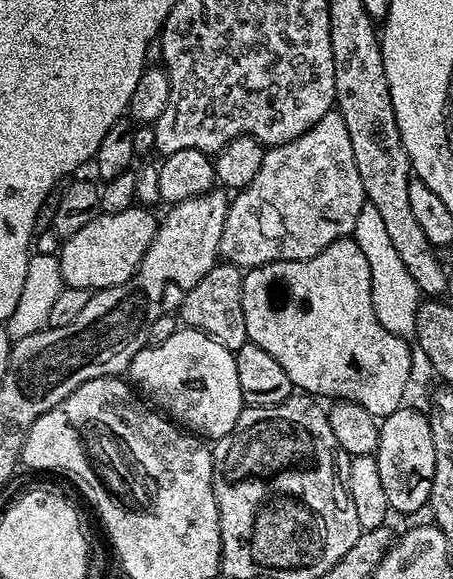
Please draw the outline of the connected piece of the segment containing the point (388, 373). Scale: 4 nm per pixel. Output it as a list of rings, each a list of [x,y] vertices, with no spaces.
[[[352,236],[339,238],[335,243],[328,245],[319,255],[306,261],[272,261],[270,265],[257,265],[254,269],[248,270],[241,278],[241,302],[249,340],[254,341],[259,347],[263,347],[263,351],[267,351],[267,355],[271,355],[275,359],[275,363],[279,363],[279,367],[283,367],[283,371],[287,371],[291,383],[300,392],[306,395],[316,395],[318,398],[333,397],[329,399],[350,401],[352,405],[363,407],[363,411],[367,411],[378,419],[384,419],[387,415],[394,413],[396,409],[402,408],[404,401],[401,400],[405,397],[405,388],[410,388],[411,385],[409,380],[411,347],[404,338],[391,335],[391,331],[387,331],[383,327],[383,323],[379,323],[379,319],[375,319],[375,307],[371,303],[371,267],[367,267],[367,259],[364,258],[363,251],[359,251],[359,247],[353,242]]]

